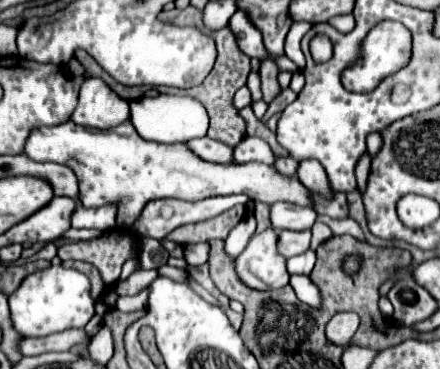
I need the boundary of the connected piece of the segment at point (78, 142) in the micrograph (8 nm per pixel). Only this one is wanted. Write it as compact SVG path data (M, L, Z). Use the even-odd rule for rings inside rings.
M74 121L54 127L38 127L30 131L22 153L32 161L54 161L74 169L80 183L80 203L86 207L116 205L118 227L132 227L144 205L162 197L200 201L216 195L244 193L254 201L290 201L296 205L310 205L312 197L312 193L298 179L286 179L264 163L218 165L196 157L186 143L162 145L144 141L134 131L130 121L110 131L92 131L88 127L78 127Z

